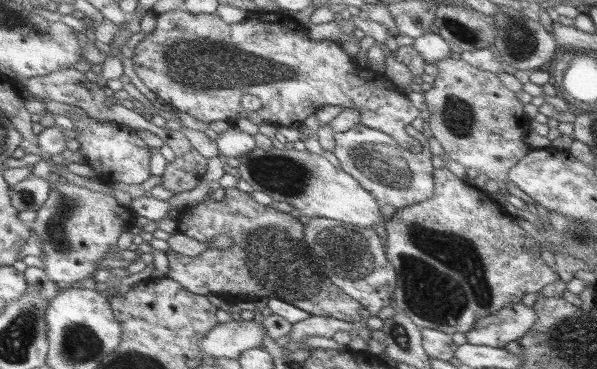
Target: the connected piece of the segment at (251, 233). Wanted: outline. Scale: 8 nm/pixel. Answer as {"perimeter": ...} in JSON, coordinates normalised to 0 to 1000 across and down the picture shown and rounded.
{"perimeter":[[[397,507],[379,509],[377,512],[377,534],[370,545],[360,545],[360,539],[350,539],[348,526],[340,547],[335,547],[328,556],[320,556],[320,564],[313,569],[313,575],[303,580],[302,593],[298,596],[298,618],[302,629],[320,640],[320,645],[327,645],[327,650],[333,650],[333,656],[353,656],[360,640],[367,640],[369,634],[375,634],[385,640],[390,648],[390,667],[382,667],[380,672],[353,672],[350,669],[335,691],[328,696],[313,696],[300,691],[293,683],[281,680],[276,683],[281,705],[283,705],[283,737],[276,745],[280,753],[286,753],[286,759],[293,759],[302,778],[308,786],[320,791],[320,797],[333,797],[337,802],[345,802],[347,797],[360,797],[360,802],[375,805],[380,802],[400,802],[400,808],[407,808],[407,813],[424,813],[429,816],[434,808],[466,808],[474,813],[474,818],[482,818],[484,824],[499,829],[511,840],[511,846],[519,846],[523,856],[546,856],[554,862],[566,862],[581,873],[590,873],[603,881],[610,875],[611,864],[601,854],[601,837],[606,835],[605,821],[596,816],[593,808],[581,802],[576,797],[564,775],[559,775],[544,748],[544,740],[538,732],[538,724],[526,707],[523,699],[523,688],[519,672],[509,659],[508,648],[508,618],[509,612],[504,607],[501,593],[496,593],[484,577],[477,577],[467,572],[454,556],[441,556],[430,550],[427,539],[420,531],[420,523],[412,523],[407,518],[400,518]]]}

